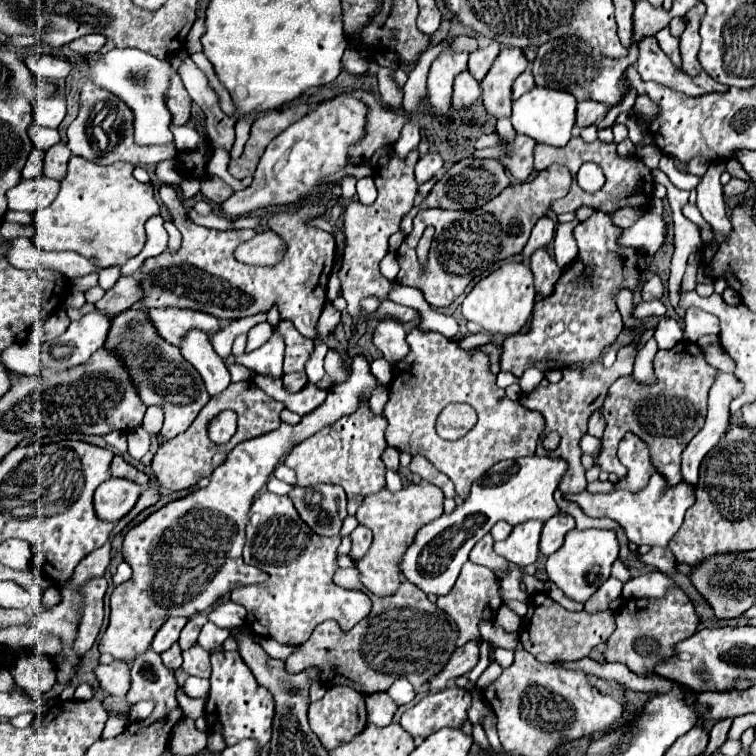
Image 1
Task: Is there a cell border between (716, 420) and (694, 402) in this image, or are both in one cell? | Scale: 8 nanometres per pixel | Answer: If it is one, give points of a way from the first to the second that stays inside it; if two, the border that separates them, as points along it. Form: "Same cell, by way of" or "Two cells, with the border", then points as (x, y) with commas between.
Two cells, with the border (681, 480), (681, 457), (688, 444), (692, 441), (692, 438), (695, 438), (704, 427), (709, 391), (716, 381), (717, 371)

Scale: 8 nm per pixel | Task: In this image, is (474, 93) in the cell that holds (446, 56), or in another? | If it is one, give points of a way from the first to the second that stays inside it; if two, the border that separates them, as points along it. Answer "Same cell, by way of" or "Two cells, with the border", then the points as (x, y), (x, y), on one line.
Two cells, with the border (454, 113), (452, 106), (454, 84), (456, 78), (462, 72), (465, 72), (468, 69)

